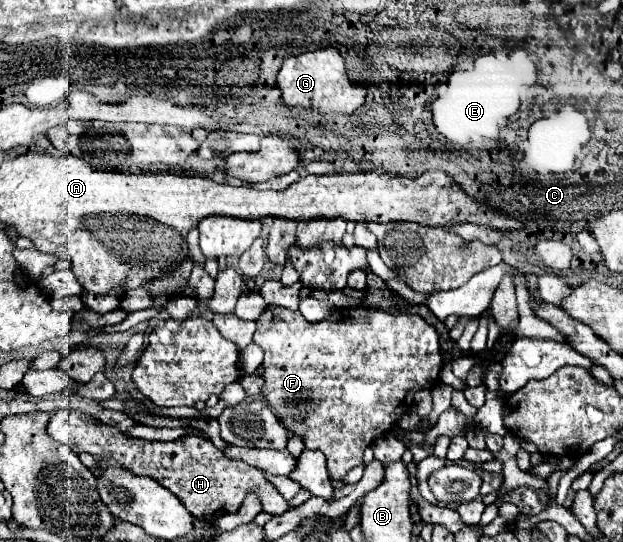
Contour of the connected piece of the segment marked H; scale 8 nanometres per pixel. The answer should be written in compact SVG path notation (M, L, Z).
M59 410L51 414L47 422L47 434L57 442L67 444L75 452L89 452L97 460L109 458L137 476L153 478L173 492L197 518L215 520L223 514L235 512L247 494L255 494L261 500L263 510L271 516L281 516L291 508L259 468L253 468L241 460L227 460L225 454L203 436L181 436L171 442L131 438L117 428L77 410Z

